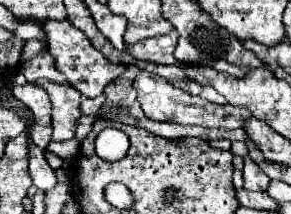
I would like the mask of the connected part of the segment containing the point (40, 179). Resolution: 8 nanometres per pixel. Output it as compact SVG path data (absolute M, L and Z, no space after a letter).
M28 141L28 145L30 145L28 153L30 153L30 177L32 177L32 183L40 191L48 191L58 183L56 175L54 175L52 167L48 167L48 161L44 159L44 149L34 147L32 141Z

